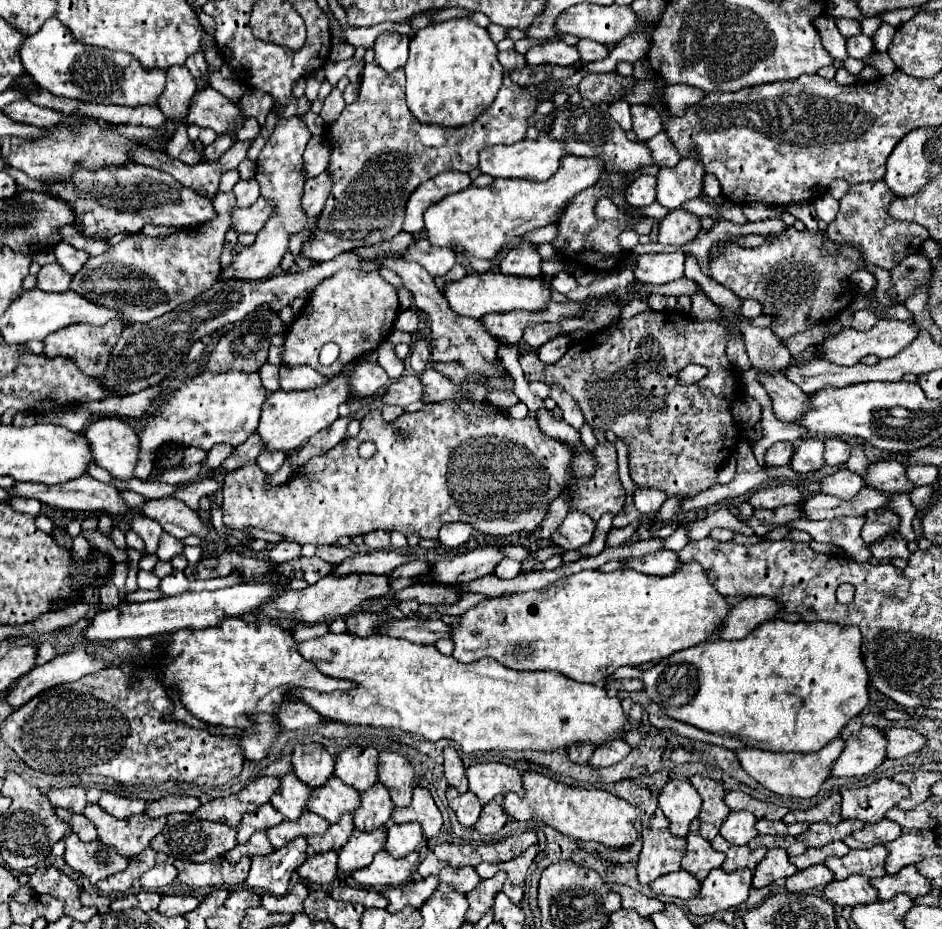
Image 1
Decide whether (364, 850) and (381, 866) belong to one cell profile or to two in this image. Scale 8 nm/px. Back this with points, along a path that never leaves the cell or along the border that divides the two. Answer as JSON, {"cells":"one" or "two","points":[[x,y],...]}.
{"cells":"two","points":[[351,876],[355,870],[369,866],[373,862],[375,854],[384,849]]}

